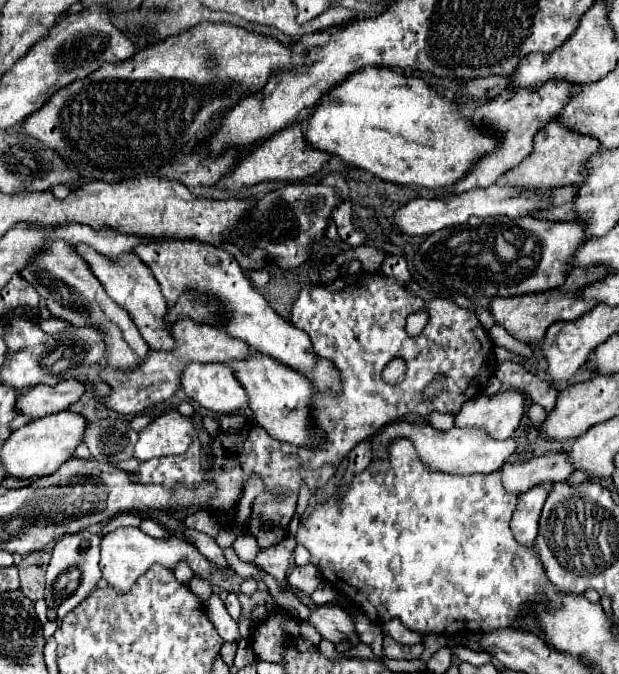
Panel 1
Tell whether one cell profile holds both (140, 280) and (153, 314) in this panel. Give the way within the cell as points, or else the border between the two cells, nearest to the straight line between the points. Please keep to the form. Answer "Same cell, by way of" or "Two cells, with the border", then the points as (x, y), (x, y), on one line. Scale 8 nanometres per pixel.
Same cell, by way of (152, 284)

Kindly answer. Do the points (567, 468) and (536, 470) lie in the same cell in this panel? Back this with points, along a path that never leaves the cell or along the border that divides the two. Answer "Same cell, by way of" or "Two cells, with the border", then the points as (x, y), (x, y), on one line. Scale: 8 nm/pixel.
Same cell, by way of (547, 472)

